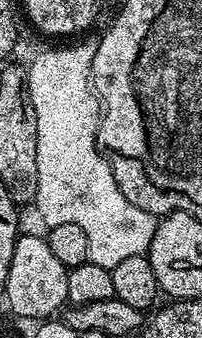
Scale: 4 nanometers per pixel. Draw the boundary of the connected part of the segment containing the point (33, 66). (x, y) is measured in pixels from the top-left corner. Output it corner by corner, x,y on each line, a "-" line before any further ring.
76,42
73,46
56,46
53,50
44,50
37,56
33,62
27,63
28,67
28,95
32,101
34,108
34,116
38,123
38,188
36,189
36,197
34,199
34,207
40,213
40,218
44,221
45,227
57,226
58,224
78,224
78,228
82,228
82,232
86,232
86,236
90,240
90,252
88,253
88,261
94,264
102,264
102,268
107,270
114,269
122,260
126,260
129,256
138,256
139,254
147,255
150,248
150,240
154,238
157,215
146,212
142,208
138,208
134,204
130,204
126,200
126,196
122,196
120,185
114,180
114,172
110,168
110,164
105,160
104,155
96,149
96,125
100,122
100,104
96,97
96,91
92,88
92,65
94,64
94,52
96,51
96,42

